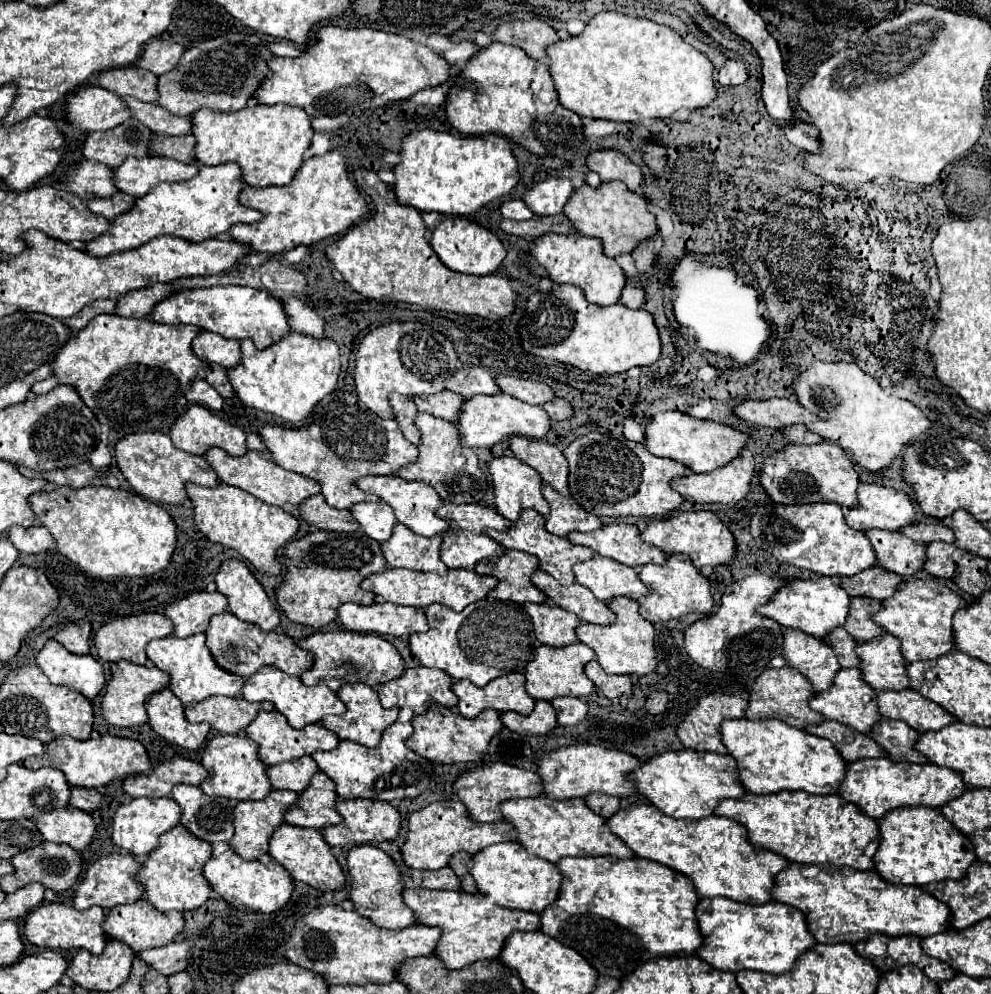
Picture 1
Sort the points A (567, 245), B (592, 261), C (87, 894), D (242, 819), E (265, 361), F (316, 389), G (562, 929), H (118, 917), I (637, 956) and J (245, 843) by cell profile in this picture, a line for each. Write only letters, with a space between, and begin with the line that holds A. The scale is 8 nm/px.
A B
C
D J
E F
G I
H

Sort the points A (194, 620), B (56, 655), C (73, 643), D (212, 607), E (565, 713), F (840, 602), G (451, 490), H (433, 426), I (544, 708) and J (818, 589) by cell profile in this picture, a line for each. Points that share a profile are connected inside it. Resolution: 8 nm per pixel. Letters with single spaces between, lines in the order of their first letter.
A D
B
C
E
F J
G H
I

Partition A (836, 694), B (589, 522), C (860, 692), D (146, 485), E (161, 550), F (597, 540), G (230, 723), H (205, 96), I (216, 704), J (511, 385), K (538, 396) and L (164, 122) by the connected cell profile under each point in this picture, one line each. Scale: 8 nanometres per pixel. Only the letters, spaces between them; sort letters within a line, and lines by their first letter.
A C
B
D
E
F
G I
H
J K
L

